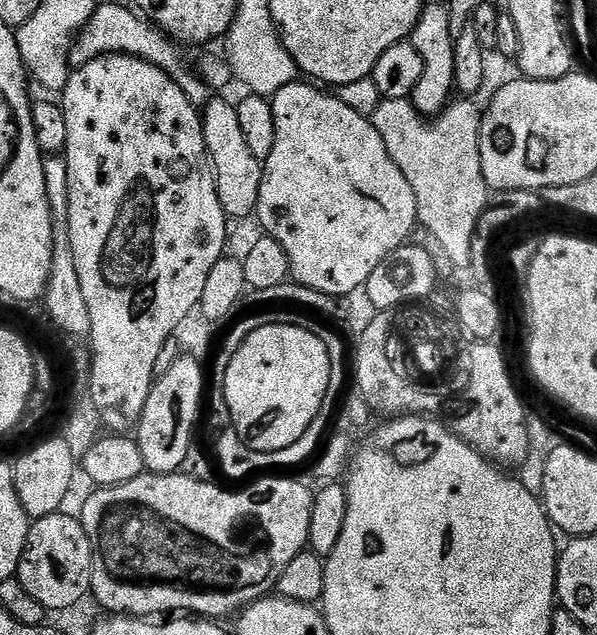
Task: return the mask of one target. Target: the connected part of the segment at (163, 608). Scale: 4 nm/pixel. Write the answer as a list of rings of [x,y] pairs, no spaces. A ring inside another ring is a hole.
[[[146,471],[139,478],[131,478],[131,482],[123,482],[114,488],[97,488],[85,500],[85,505],[79,511],[79,519],[83,530],[87,530],[87,538],[93,551],[93,587],[92,599],[97,599],[109,614],[119,616],[139,616],[142,618],[161,618],[166,614],[192,614],[197,618],[232,617],[241,609],[272,593],[277,587],[277,579],[291,566],[291,561],[301,552],[306,551],[309,543],[311,526],[311,510],[313,509],[314,489],[308,483],[300,484],[297,480],[288,480],[285,474],[269,474],[257,478],[248,486],[241,486],[238,492],[228,492],[217,484],[208,484],[205,480],[196,480],[193,476],[185,476],[181,472],[159,474]]]

